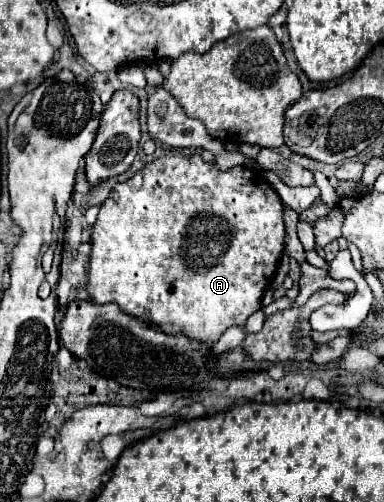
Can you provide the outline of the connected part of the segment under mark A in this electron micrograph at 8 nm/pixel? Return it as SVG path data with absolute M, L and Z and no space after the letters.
M199 154L195 156L161 156L153 160L151 164L143 166L139 172L135 172L133 178L115 184L115 188L109 192L109 198L101 204L97 222L93 224L91 234L91 254L89 254L89 270L87 270L87 284L85 290L95 304L117 304L121 312L143 320L149 326L161 328L165 334L171 336L185 336L197 342L207 344L209 348L219 340L219 336L231 328L231 326L243 326L245 320L261 308L261 296L263 290L273 276L277 262L283 254L283 236L285 236L285 220L283 220L283 202L273 190L273 186L263 178L263 174L235 166L227 172L217 172L211 162L203 162Z

